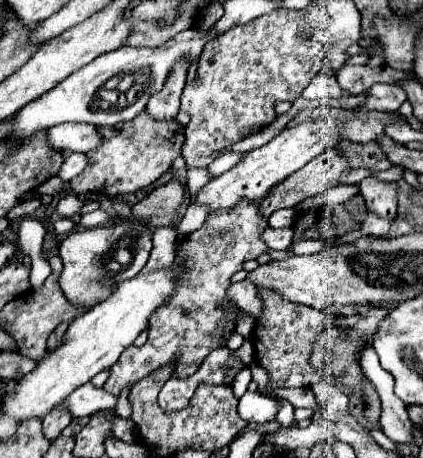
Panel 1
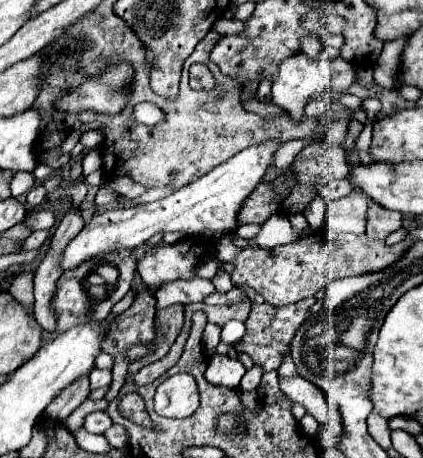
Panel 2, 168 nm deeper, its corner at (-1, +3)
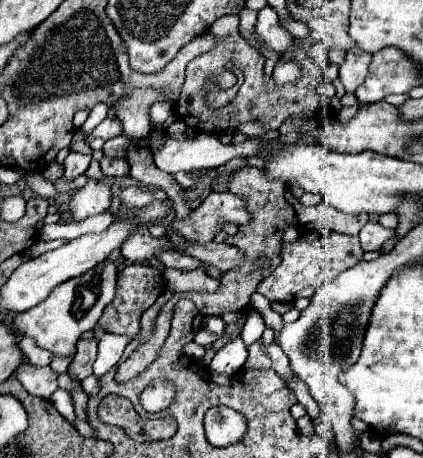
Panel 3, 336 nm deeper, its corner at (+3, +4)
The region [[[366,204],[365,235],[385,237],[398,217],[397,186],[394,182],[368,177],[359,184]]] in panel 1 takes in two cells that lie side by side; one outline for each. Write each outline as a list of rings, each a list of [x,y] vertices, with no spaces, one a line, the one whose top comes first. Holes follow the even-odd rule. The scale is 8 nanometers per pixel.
[[[368,177],[359,184],[360,195],[364,197],[366,212],[384,220],[398,217],[397,186],[394,182]]]
[[[366,212],[365,216],[365,235],[379,235],[385,237],[387,231],[394,223],[394,220],[384,220],[374,216],[370,212]]]

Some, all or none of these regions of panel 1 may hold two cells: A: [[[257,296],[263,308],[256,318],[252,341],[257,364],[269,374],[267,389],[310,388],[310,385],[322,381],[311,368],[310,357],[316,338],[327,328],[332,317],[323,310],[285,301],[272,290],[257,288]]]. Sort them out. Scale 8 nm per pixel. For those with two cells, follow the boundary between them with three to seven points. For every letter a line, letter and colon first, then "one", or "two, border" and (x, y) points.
A: one

